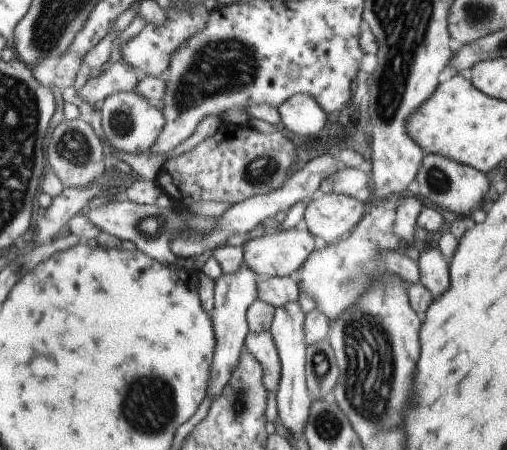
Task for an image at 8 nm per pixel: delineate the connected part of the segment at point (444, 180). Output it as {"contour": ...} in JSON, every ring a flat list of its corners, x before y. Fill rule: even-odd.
{"contour":[[427,152,422,155,414,179,417,184,417,192,422,200,429,200,435,206,456,214,457,217,465,218,468,218,471,212,481,208,483,196,487,194,487,186,489,186,487,177,482,172]]}

